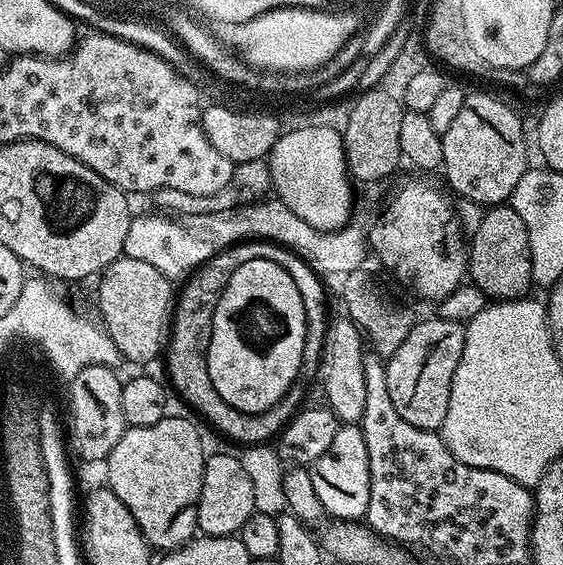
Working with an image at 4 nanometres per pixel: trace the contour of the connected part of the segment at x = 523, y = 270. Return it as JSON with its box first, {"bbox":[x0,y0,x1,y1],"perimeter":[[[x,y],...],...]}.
{"bbox":[469,205,533,300],"perimeter":[[[491,205],[484,210],[481,225],[469,235],[469,279],[482,289],[488,300],[521,299],[533,287],[529,233],[525,221],[510,205]]]}

